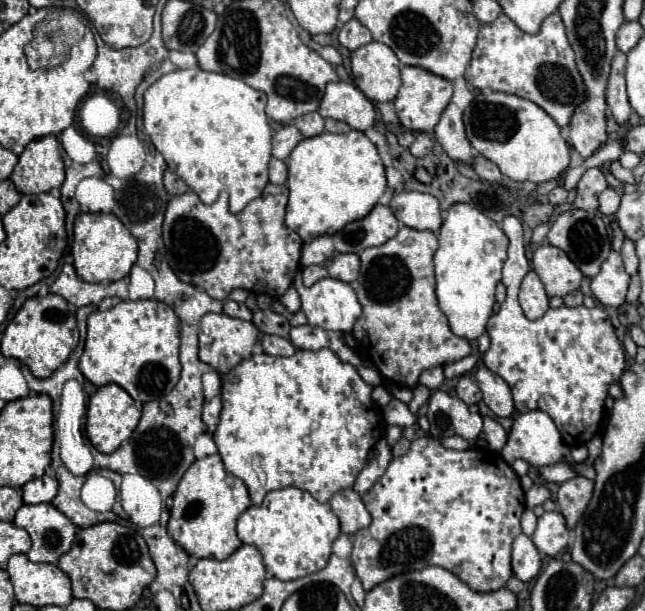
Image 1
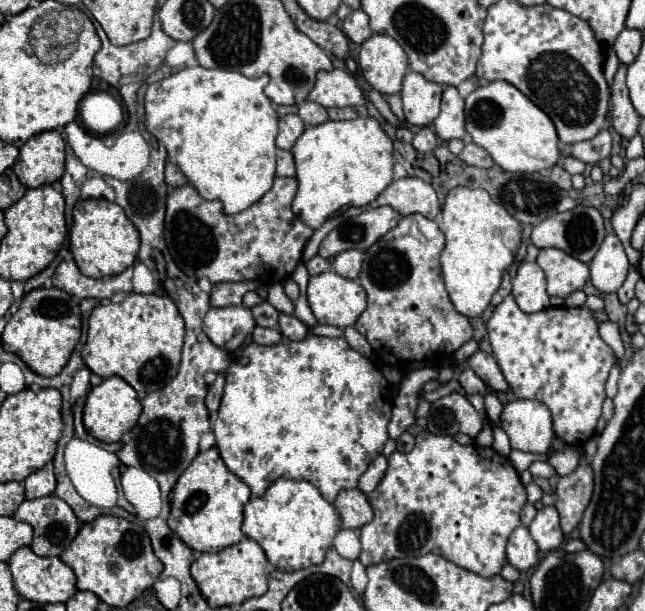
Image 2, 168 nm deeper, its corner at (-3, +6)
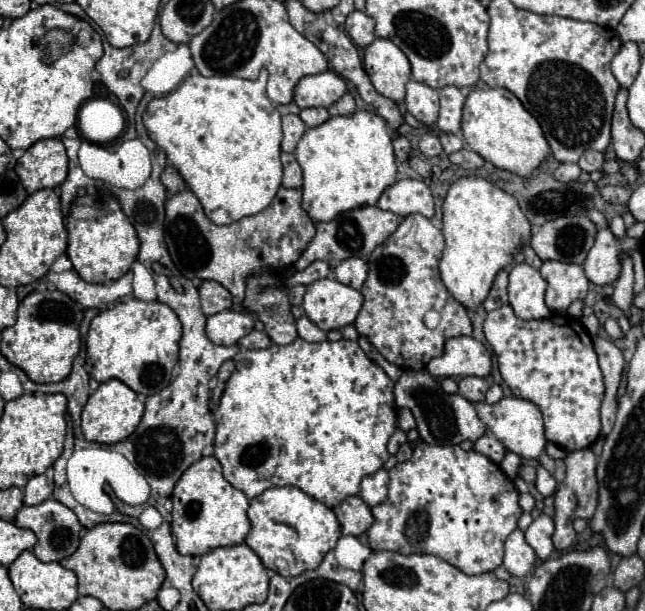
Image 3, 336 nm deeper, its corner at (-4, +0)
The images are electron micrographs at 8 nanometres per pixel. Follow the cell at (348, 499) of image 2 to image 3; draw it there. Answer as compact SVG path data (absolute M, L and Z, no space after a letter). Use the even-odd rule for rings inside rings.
M353 495L353 497L347 497L337 509L335 509L335 515L341 523L341 535L361 535L365 533L371 525L373 525L373 515L371 515L371 509L367 507L367 503Z

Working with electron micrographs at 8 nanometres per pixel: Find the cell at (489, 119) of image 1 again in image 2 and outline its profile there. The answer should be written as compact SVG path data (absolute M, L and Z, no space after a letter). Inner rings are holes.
M506 81L486 83L466 97L466 131L476 145L490 153L496 165L510 173L552 169L560 159L560 139L550 117Z

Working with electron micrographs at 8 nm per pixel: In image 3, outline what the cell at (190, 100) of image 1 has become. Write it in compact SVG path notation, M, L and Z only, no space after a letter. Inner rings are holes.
M189 75L175 91L153 99L143 115L149 137L165 151L167 165L175 167L189 189L197 195L205 215L215 225L229 225L243 217L261 213L281 187L281 115L265 95L267 75L247 81L235 75L203 77Z

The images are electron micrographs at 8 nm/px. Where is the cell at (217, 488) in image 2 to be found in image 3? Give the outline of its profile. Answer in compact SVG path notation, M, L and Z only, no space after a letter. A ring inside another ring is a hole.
M201 457L195 461L175 483L171 499L171 533L181 555L201 557L217 547L245 543L251 529L251 521L247 517L249 499L223 477L221 465L215 457Z

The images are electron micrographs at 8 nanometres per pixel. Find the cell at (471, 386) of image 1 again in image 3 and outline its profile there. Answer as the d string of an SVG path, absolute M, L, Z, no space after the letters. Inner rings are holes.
M463 377L459 381L459 395L463 395L465 399L469 399L471 403L477 403L477 401L483 401L485 399L485 393L489 389L489 379L483 379L483 377Z

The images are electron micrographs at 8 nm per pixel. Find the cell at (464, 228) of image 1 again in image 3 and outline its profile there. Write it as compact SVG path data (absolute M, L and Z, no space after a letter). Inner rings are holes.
M479 175L459 177L449 187L445 203L443 203L443 229L441 231L445 235L445 249L443 249L443 257L439 263L439 273L449 293L457 301L461 301L467 309L475 309L477 305L481 305L485 297L489 295L495 275L513 263L513 255L515 251L521 249L525 235L529 235L529 229L531 225L527 217L523 215L517 199L511 193L505 193L503 189L499 189L497 185L493 185L491 181Z

